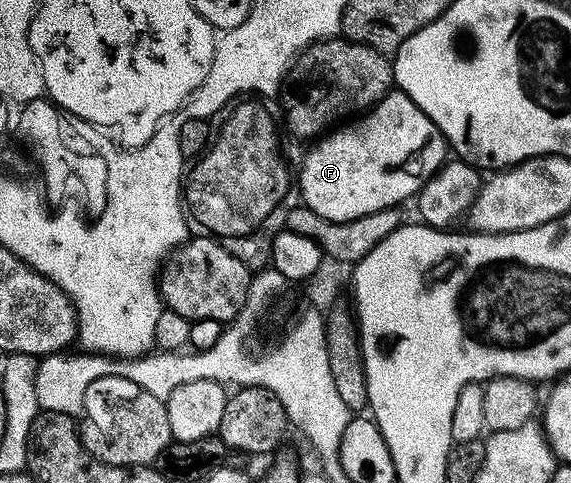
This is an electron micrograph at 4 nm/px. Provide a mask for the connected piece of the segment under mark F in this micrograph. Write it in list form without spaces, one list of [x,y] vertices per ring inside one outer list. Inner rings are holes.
[[[398,88],[392,89],[377,105],[366,111],[361,120],[348,121],[324,133],[312,146],[315,147],[304,156],[303,166],[301,162],[297,170],[301,202],[317,212],[317,216],[330,222],[357,220],[366,214],[398,207],[398,202],[403,202],[406,198],[414,199],[421,187],[449,158],[447,139],[437,124],[433,124],[423,109]]]

